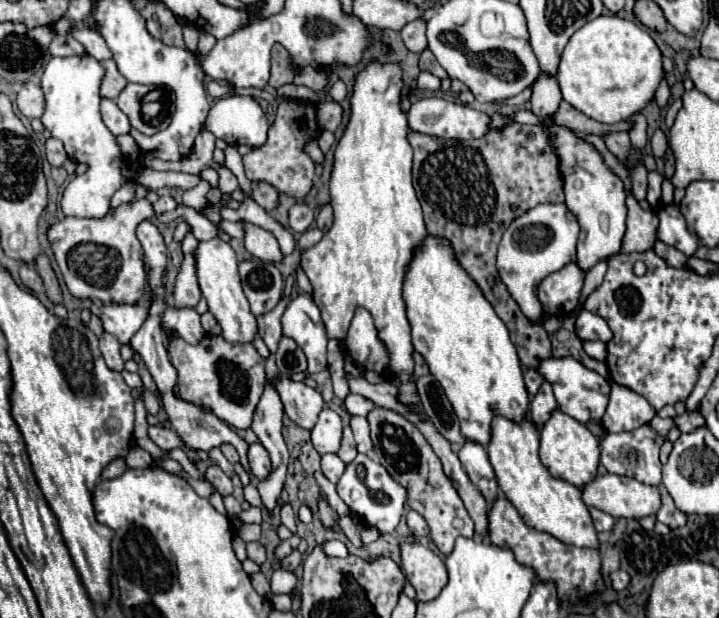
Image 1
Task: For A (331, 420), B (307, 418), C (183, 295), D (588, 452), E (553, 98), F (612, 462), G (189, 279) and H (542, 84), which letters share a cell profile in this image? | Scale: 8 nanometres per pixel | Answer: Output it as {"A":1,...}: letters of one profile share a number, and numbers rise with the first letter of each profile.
{"A":1,"B":2,"C":3,"D":4,"E":5,"F":6,"G":3,"H":5}

